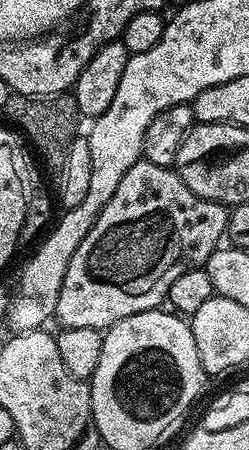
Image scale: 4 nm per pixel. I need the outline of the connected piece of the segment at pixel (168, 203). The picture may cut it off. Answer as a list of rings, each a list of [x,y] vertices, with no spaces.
[[[146,161],[135,163],[133,169],[121,177],[117,193],[109,197],[109,205],[101,209],[93,229],[85,233],[85,241],[77,245],[77,253],[73,253],[69,269],[65,269],[65,281],[54,314],[54,318],[59,319],[58,326],[103,331],[125,317],[156,310],[166,300],[169,285],[173,285],[181,273],[203,267],[216,247],[224,242],[228,214],[224,204],[197,197],[172,168]]]

